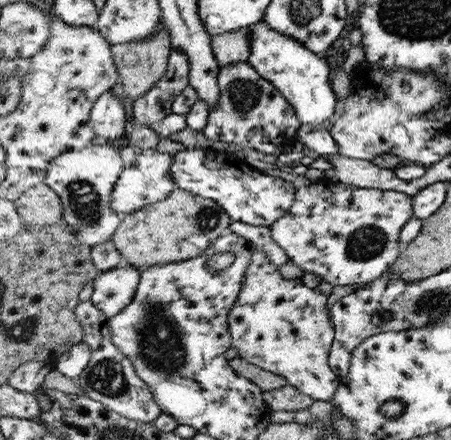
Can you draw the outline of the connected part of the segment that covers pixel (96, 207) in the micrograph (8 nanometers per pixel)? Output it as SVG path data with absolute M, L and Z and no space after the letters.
M112 141L90 145L86 149L70 151L50 162L46 182L63 198L64 221L72 225L86 246L102 246L114 239L124 217L113 207L116 185L127 167L123 157L124 147L114 146Z

